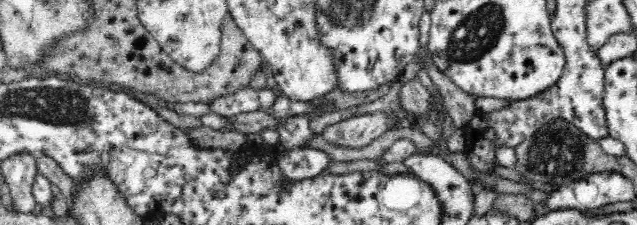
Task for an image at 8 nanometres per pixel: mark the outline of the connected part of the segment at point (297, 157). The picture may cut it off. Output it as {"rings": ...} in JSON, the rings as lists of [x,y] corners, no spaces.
{"rings":[[[298,149],[288,150],[280,162],[285,177],[301,180],[316,177],[320,171],[326,170],[328,161],[328,156],[318,149]]]}

